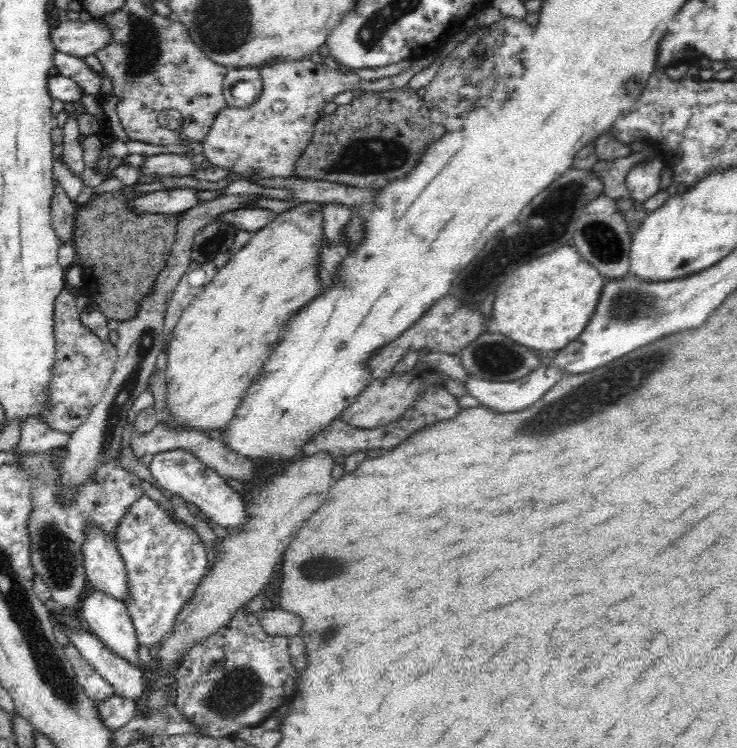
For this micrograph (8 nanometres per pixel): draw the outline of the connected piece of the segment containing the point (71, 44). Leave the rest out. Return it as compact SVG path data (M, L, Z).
M98 19L89 22L61 21L48 32L54 52L83 58L94 54L110 42L110 29Z

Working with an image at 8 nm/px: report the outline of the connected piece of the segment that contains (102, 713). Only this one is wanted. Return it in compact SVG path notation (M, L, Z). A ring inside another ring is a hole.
M116 694L94 701L94 707L99 713L99 720L111 731L122 728L139 710L137 702Z

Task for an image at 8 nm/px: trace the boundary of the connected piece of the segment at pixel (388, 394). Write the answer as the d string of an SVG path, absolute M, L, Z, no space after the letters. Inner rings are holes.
M420 358L414 364L414 368L408 370L408 372L402 372L402 374L393 372L388 378L371 380L365 389L356 396L356 400L346 406L339 416L350 426L362 430L386 426L398 420L415 403L416 397L426 387L444 388L446 380L447 378L442 372Z

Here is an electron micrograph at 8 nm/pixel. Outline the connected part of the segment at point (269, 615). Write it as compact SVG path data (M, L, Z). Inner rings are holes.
M266 609L256 614L258 625L268 636L280 636L290 638L298 635L302 620L294 613L286 612L284 609Z

